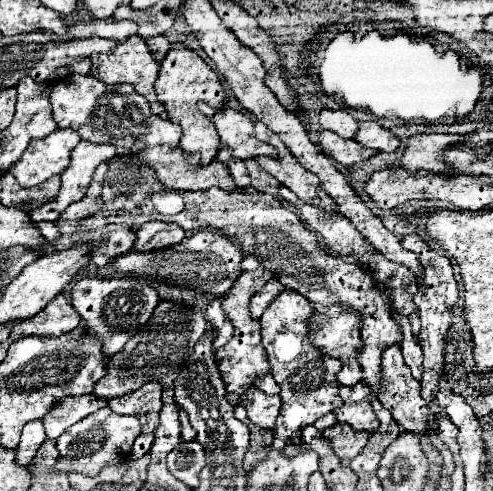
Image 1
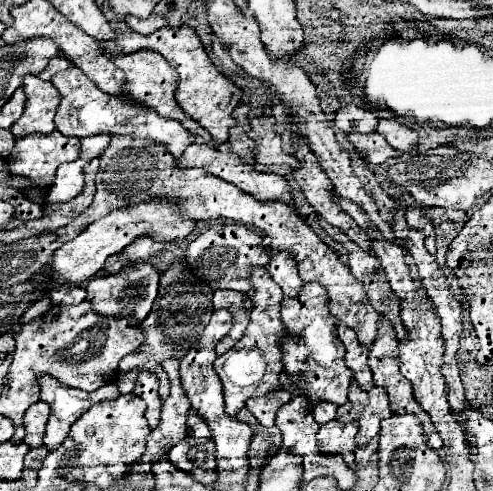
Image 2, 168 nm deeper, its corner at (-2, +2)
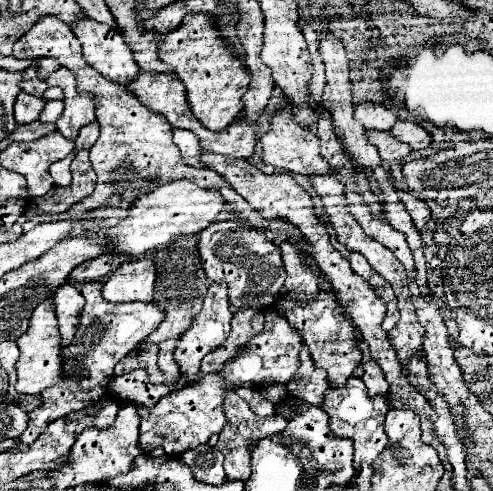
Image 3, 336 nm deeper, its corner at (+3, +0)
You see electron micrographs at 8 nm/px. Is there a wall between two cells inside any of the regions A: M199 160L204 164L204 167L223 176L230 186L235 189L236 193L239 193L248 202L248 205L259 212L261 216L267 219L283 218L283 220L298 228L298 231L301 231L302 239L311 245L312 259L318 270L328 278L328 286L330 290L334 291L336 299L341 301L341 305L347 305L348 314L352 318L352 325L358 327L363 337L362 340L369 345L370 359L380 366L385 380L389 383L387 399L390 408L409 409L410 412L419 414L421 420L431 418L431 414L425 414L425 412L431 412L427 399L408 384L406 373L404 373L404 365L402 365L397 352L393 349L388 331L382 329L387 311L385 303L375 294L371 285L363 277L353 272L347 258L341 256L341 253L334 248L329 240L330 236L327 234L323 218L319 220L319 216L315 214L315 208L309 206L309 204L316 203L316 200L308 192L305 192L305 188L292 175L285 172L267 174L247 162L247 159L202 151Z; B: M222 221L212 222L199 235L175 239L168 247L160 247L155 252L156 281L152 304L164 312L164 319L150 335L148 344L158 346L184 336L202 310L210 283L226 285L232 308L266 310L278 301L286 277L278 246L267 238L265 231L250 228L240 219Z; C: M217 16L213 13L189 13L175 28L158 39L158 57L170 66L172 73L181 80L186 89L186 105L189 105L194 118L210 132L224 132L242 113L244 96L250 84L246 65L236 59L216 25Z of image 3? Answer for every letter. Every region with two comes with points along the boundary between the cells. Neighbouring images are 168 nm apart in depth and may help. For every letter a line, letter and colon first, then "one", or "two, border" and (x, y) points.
A: one
B: two, border (198, 235), (196, 241), (197, 255), (202, 270), (210, 282)
C: one

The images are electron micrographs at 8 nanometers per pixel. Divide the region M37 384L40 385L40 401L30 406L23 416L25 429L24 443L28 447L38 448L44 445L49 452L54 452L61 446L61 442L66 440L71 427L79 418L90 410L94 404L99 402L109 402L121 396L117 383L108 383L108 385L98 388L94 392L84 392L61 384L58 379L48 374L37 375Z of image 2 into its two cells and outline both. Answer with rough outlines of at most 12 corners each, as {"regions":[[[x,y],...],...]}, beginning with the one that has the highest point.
{"regions":[[[37,375],[49,403],[43,445],[54,452],[94,404],[121,396],[117,383],[84,392]],[[49,403],[30,406],[23,416],[24,443],[43,445],[50,419]]]}

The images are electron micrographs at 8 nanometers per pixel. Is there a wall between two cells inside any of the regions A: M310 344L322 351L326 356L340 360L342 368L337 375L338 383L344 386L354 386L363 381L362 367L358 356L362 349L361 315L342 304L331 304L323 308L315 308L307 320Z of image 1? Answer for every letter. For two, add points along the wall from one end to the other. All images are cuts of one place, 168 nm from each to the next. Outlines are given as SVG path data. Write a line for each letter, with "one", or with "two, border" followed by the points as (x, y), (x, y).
A: one

